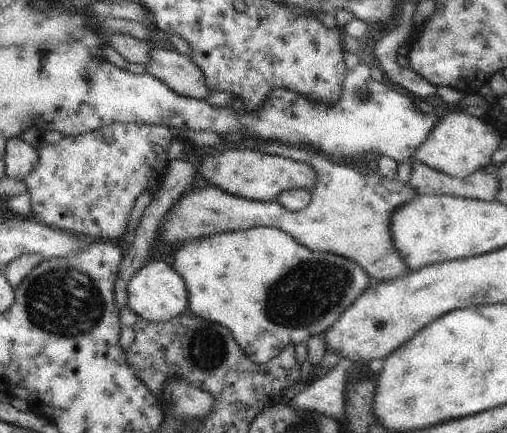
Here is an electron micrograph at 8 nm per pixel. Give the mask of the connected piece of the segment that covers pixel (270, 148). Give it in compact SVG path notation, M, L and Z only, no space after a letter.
M257 141L256 150L268 155L282 156L311 164L318 174L310 205L299 212L284 209L276 200L261 202L230 195L209 186L195 189L181 197L164 218L159 233L163 243L185 239L205 239L223 232L249 230L258 226L281 229L298 243L312 251L330 252L355 261L371 279L378 282L396 280L407 272L405 261L395 248L390 229L393 213L418 196L407 182L386 179L379 173L363 175L353 167L335 165L311 147L293 146L281 142Z

